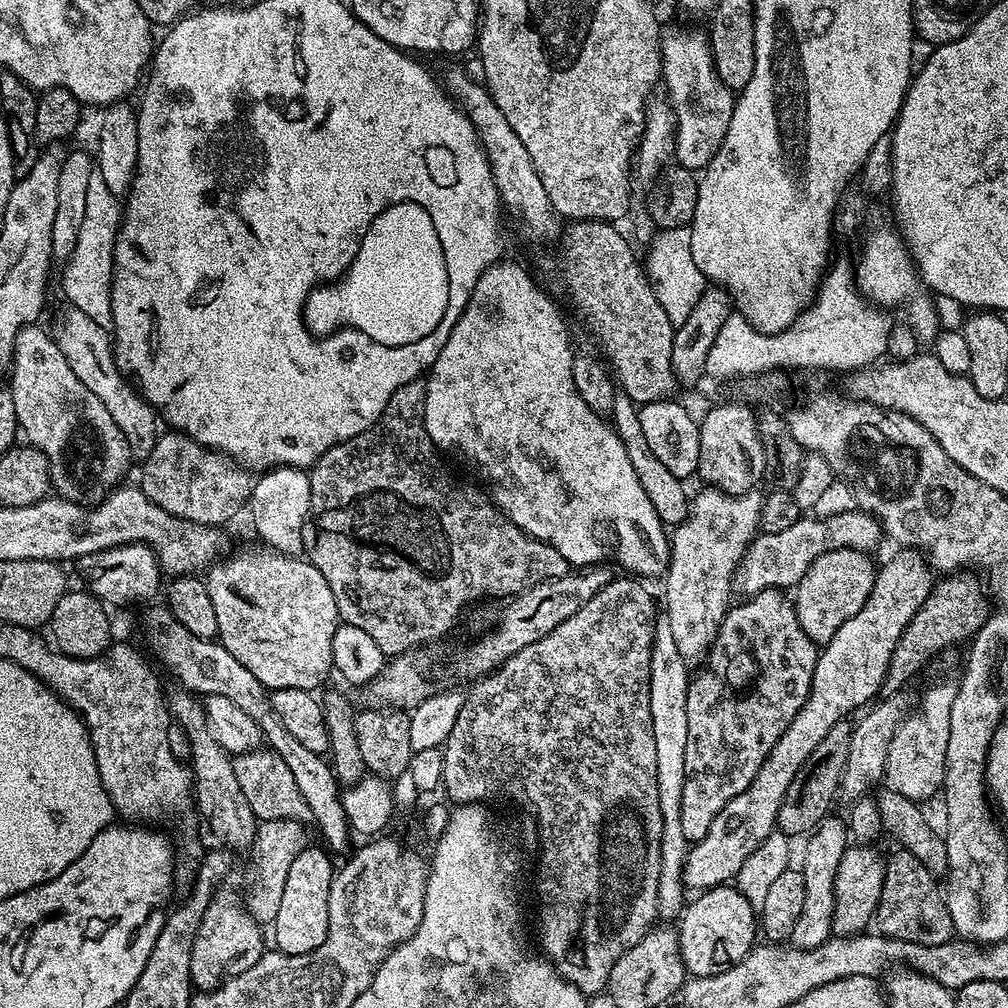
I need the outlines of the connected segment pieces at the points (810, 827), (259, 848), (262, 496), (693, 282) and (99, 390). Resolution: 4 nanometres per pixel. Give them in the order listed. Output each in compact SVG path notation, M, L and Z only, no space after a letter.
M843 720L830 728L822 742L814 748L792 780L779 812L777 812L777 829L789 838L806 836L815 831L817 825L829 815L834 794L839 791L842 774L848 758L853 727Z
M266 820L256 829L255 842L251 846L252 868L256 871L256 880L248 884L248 893L242 896L243 903L257 924L271 925L278 918L278 906L282 906L282 889L286 887L286 877L294 858L309 847L310 840L305 825L298 820Z
M269 468L255 477L246 512L252 515L253 530L264 539L261 541L272 551L281 552L287 556L305 555L304 524L306 528L311 511L310 478L305 469Z
M691 227L666 228L655 233L652 245L648 248L648 264L646 275L652 283L658 302L662 302L662 310L670 318L673 326L686 322L694 302L704 293L706 281L701 265L694 251L694 232Z
M74 307L67 309L64 325L55 329L54 339L62 354L66 354L66 362L70 362L70 370L78 374L82 386L90 390L90 394L98 394L98 402L106 406L110 418L114 418L114 426L123 434L133 457L143 458L150 454L158 435L158 413L131 383L124 384L125 377L116 367L114 340L105 325L94 322L94 318L86 318L82 310Z

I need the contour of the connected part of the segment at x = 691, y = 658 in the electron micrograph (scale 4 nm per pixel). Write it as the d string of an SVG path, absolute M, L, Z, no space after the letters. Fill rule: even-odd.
M705 487L702 488L697 495L693 495L691 502L689 503L688 517L681 523L677 525L670 536L669 544L671 546L671 558L668 559L668 569L664 575L664 604L662 600L662 608L666 611L666 619L670 622L670 630L674 633L674 642L678 645L678 654L682 654L682 658L685 663L689 666L696 666L701 663L708 655L708 649L711 648L712 643L718 630L720 629L720 623L724 621L724 616L728 613L730 607L730 601L728 601L728 595L733 595L734 592L734 575L735 568L740 564L741 558L744 556L745 550L751 544L752 539L759 531L760 518L761 518L761 502L763 497L758 494L757 491L748 492L746 495L732 496L726 495L725 492L720 492L715 488Z

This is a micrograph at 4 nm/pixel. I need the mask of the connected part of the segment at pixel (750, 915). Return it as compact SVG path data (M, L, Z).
M735 886L710 888L697 896L700 897L683 909L678 920L684 970L689 977L722 974L730 966L738 966L757 943L758 913Z

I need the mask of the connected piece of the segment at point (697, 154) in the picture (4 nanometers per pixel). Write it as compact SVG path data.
M676 28L673 32L665 31L660 41L660 71L662 73L662 88L666 93L666 99L672 105L672 114L676 121L676 150L674 160L679 167L703 170L716 156L718 146L722 146L722 138L726 130L730 130L730 118L732 108L736 104L736 96L733 89L727 88L718 78L714 58L712 57L712 45L705 33L683 32Z

